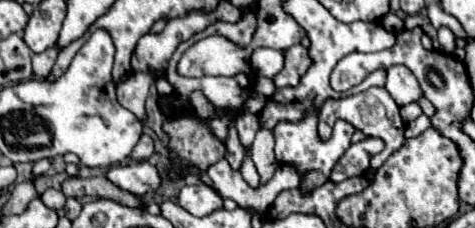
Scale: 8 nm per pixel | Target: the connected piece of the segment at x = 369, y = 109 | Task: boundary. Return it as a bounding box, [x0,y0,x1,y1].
[319,87,405,171]

